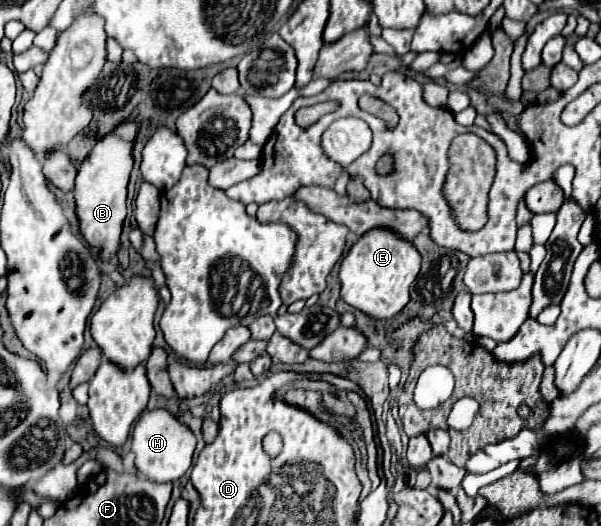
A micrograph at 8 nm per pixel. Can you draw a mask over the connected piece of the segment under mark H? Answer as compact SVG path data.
M151 410L151 412L143 412L133 428L131 452L135 454L135 468L139 470L139 474L159 484L175 482L189 470L193 462L195 436L185 424L181 424L167 410Z

